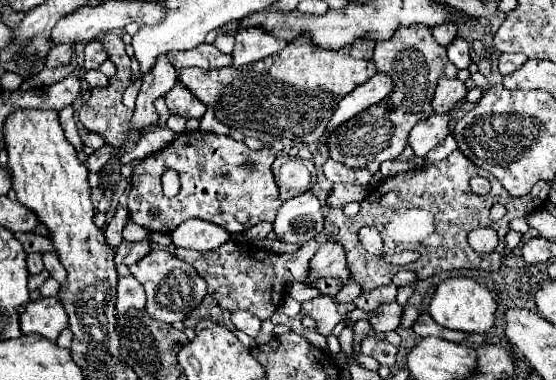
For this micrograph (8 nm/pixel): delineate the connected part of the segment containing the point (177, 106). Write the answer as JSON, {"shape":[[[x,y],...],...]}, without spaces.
{"shape":[[[177,81],[177,85],[165,95],[167,107],[171,113],[177,113],[181,117],[203,117],[203,113],[207,111],[205,103],[199,103],[199,99],[195,99],[195,95],[191,95],[191,91],[185,91],[183,83]]]}

